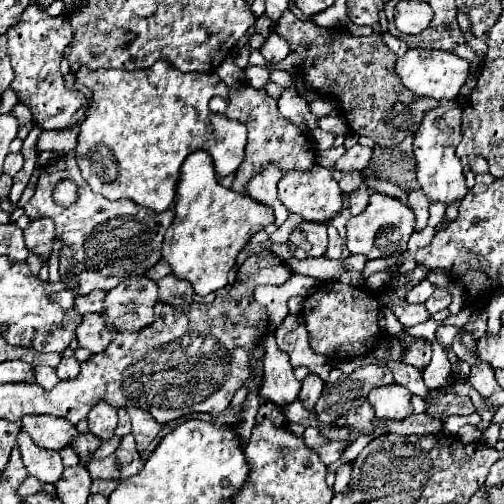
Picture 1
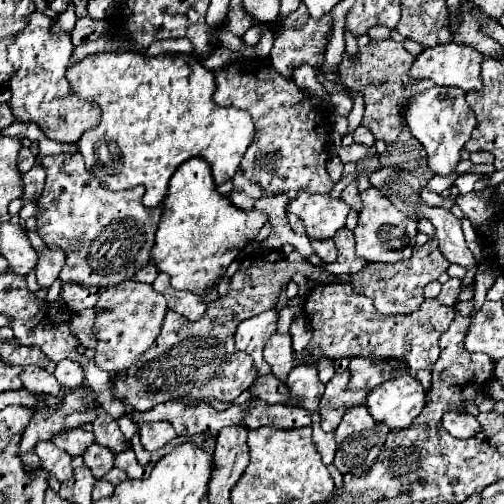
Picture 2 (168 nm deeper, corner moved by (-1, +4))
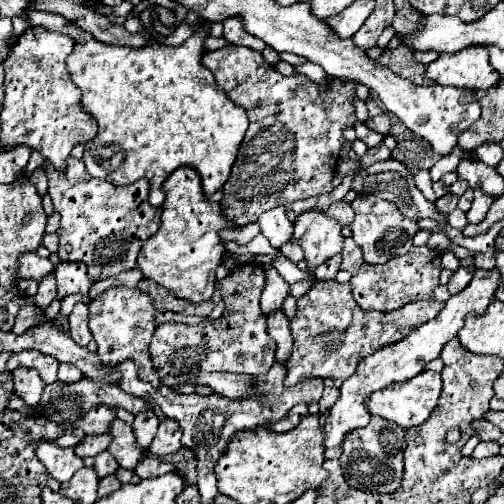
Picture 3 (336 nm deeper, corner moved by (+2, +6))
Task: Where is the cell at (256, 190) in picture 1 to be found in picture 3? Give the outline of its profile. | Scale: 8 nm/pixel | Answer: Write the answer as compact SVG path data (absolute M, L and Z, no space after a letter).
M272 208L272 212L264 212L264 216L260 216L258 220L262 234L268 238L268 242L278 250L286 240L290 240L294 226L292 222L286 218L284 208Z

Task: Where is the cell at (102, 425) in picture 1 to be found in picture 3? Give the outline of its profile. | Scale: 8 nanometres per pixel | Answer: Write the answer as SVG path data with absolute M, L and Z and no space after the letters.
M116 420L116 424L112 424L112 444L108 452L116 456L122 468L130 468L130 470L134 470L136 464L146 456L140 446L136 448L134 428L122 420Z

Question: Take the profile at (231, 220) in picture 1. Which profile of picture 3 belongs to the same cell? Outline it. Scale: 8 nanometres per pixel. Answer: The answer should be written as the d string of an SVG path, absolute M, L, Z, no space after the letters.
M178 168L164 182L166 202L162 206L162 224L154 236L150 236L138 254L138 268L144 278L154 280L156 284L168 288L176 298L188 302L204 302L210 300L216 278L214 272L222 264L224 246L218 236L222 228L232 228L228 220L224 220L220 206L208 202L202 192L198 172L192 168Z

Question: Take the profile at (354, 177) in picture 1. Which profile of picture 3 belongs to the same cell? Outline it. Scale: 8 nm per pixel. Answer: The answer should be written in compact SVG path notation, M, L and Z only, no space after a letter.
M346 202L332 204L332 206L326 210L326 216L334 218L340 226L348 226L348 224L352 224L352 220L354 220L354 212L352 212L350 204L346 204Z

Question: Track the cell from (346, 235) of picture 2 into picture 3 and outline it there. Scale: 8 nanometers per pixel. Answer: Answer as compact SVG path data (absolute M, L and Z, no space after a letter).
M346 238L344 250L342 250L342 270L356 272L362 266L362 262L364 262L364 258L362 258L360 248L356 246L356 242L352 238Z

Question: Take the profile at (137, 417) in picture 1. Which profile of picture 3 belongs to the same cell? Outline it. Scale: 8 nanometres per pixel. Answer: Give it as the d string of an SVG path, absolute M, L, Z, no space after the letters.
M168 418L168 420L160 422L158 434L156 434L156 438L152 440L152 444L150 444L150 452L156 454L156 456L172 454L172 452L176 452L176 450L182 448L180 438L182 438L182 428L180 428L180 424L178 424L176 420Z

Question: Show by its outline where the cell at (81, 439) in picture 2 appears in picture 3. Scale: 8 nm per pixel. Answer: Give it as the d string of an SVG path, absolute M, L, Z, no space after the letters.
M104 434L104 436L86 436L86 438L76 446L76 454L82 456L82 458L86 458L86 456L92 456L92 458L94 458L94 456L98 456L100 452L108 450L110 440L112 440L112 436L108 436L108 434Z

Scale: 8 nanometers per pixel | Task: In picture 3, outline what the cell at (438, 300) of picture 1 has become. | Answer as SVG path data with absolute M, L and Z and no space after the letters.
M460 266L460 268L452 274L452 278L450 278L450 282L448 282L448 290L450 290L452 294L462 292L462 290L470 284L474 272L476 272L476 270L472 270L472 268L464 268L464 266Z

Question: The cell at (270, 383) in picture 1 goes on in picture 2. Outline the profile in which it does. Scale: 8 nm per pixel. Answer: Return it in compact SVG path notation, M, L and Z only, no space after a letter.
M273 334L267 340L267 346L263 350L265 362L273 368L273 374L281 380L287 382L287 376L291 368L295 366L295 354L291 348L291 336L289 334Z

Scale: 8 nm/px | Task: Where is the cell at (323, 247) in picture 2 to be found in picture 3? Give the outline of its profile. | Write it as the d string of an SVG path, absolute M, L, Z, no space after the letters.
M334 256L332 260L328 260L328 264L322 264L320 268L316 268L316 278L318 280L334 280L338 270L342 264L342 256Z

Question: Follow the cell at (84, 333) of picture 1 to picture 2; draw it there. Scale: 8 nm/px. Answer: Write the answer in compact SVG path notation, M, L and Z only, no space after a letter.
M83 310L73 314L71 332L77 336L79 344L85 348L95 348L95 310Z

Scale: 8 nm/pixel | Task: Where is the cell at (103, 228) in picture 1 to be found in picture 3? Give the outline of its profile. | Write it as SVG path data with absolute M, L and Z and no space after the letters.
M76 158L68 160L64 174L46 168L46 176L50 182L48 194L54 202L54 210L62 216L58 228L60 260L84 262L88 266L88 278L92 282L100 282L124 270L136 268L136 256L144 240L156 234L162 212L148 202L148 180L138 180L130 186L116 186L112 182L92 178L86 172L84 162Z

